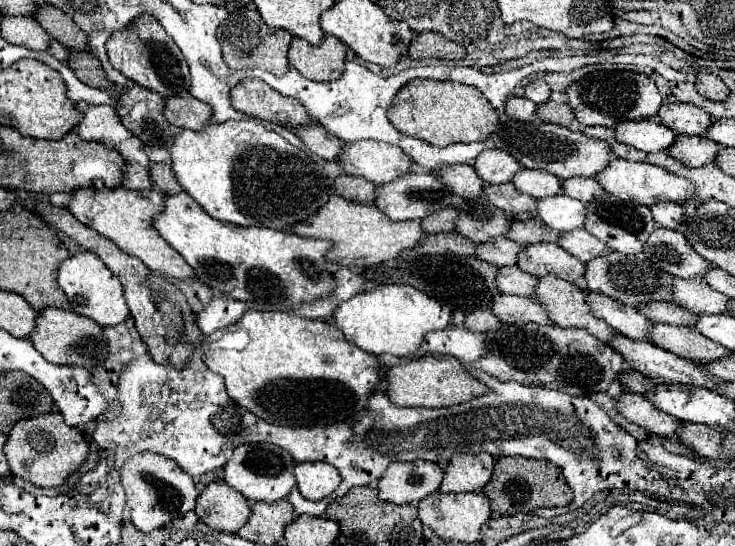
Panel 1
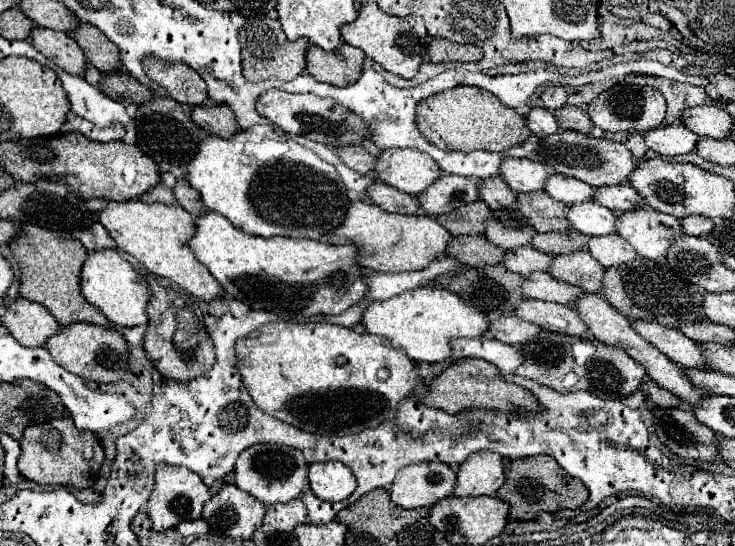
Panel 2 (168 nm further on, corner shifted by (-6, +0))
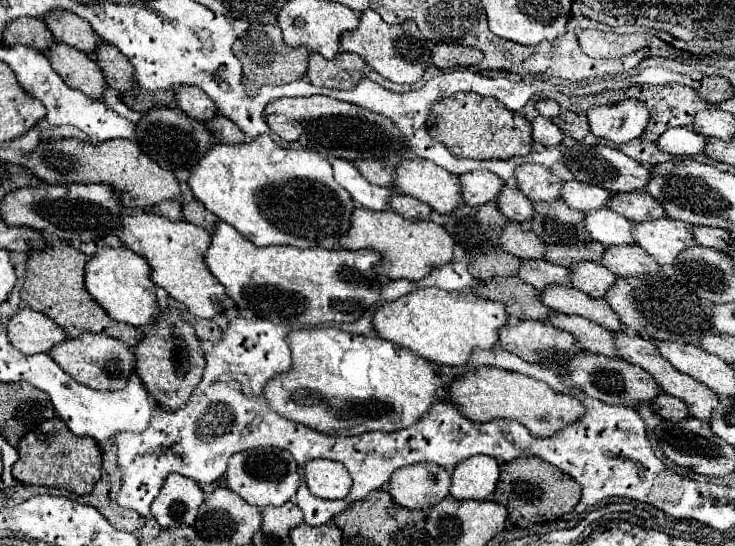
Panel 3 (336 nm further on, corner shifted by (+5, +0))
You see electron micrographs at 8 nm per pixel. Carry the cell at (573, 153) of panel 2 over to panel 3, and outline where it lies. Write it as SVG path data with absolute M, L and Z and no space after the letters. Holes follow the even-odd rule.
M573 142L565 150L565 166L573 172L573 176L581 182L605 188L609 192L633 192L633 190L643 190L645 184L649 182L649 170L639 164L637 160L625 156L621 150L615 150L607 144L595 144L589 146L581 142Z

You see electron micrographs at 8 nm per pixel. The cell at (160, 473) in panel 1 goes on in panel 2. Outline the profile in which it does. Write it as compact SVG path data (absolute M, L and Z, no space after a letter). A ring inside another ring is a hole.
M162 464L162 466L158 466L154 476L156 476L156 488L154 488L148 508L146 508L154 530L168 530L168 528L178 526L180 522L198 520L202 516L202 506L204 506L204 502L208 502L212 498L212 492L204 486L204 482L200 480L200 476L196 472L182 468L182 466Z

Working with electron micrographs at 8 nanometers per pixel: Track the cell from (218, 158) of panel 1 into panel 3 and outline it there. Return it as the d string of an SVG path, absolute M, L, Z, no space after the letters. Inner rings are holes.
M269 134L241 144L213 144L213 148L209 148L191 168L187 184L193 196L203 202L209 212L231 224L241 236L257 246L289 244L297 248L337 248L339 238L349 228L349 216L355 208L349 192L335 182L331 164L319 152L281 148Z

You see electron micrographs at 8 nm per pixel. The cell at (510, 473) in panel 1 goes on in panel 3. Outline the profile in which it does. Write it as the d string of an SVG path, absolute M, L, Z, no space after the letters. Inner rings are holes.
M515 458L507 464L501 464L501 478L497 482L495 492L489 496L493 502L499 502L509 512L509 522L521 528L527 528L537 522L555 520L575 508L581 496L581 486L561 472L559 468L551 466L541 458Z

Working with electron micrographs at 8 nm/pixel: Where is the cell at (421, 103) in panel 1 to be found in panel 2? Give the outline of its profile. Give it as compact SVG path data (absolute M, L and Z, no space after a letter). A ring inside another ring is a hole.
M458 86L420 102L416 110L416 124L424 138L430 140L434 146L438 146L440 150L456 152L502 152L522 144L526 138L532 136L532 132L528 132L524 116L516 114L514 108L502 104L488 90L476 86Z

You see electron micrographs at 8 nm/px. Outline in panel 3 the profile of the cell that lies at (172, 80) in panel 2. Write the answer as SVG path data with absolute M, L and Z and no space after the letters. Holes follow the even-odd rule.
M175 86L173 88L175 92L175 102L177 106L187 112L191 118L195 120L201 120L201 122L207 122L209 118L213 118L217 112L215 112L215 104L207 98L207 94L197 88L197 86Z

